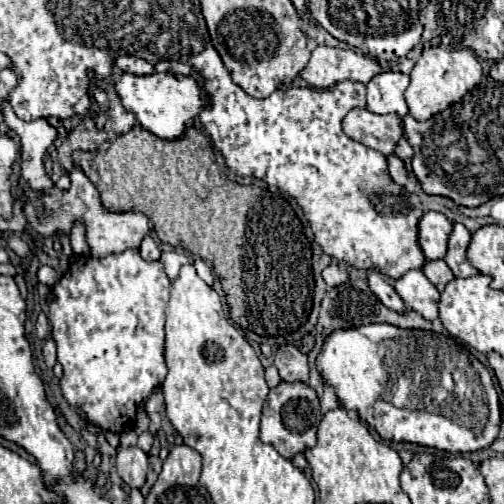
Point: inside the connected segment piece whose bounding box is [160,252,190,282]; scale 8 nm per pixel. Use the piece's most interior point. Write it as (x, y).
(172, 261)

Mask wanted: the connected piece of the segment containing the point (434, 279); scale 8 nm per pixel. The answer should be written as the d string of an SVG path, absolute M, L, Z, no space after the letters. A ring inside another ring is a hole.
M428 260L428 264L422 266L422 272L428 274L428 280L438 288L438 292L442 292L444 286L454 278L444 260Z

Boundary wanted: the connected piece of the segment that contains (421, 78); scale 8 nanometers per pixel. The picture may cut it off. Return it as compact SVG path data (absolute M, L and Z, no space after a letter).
M428 48L418 58L412 74L410 86L404 92L410 114L416 120L428 120L430 116L446 110L450 104L462 100L482 80L482 66L470 50L448 50L448 48Z

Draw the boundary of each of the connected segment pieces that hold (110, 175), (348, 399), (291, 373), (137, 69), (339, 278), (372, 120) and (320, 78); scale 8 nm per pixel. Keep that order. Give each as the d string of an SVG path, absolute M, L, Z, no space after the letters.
M134 124L126 134L120 134L114 142L110 142L110 146L108 146L106 150L96 150L96 152L80 152L80 150L76 150L76 152L72 154L72 162L74 162L74 164L80 164L80 168L84 170L84 174L86 174L86 176L90 178L90 182L98 188L98 192L100 192L100 196L102 196L102 206L104 206L106 210L110 210L110 212L132 212L132 210L134 210L134 212L142 212L142 214L146 214L146 216L152 220L154 230L156 230L158 238L160 238L164 244L170 244L170 246L174 246L174 248L176 248L176 246L182 246L186 252L190 252L190 254L200 254L204 260L208 260L208 262L212 264L216 276L220 278L222 288L224 288L226 302L228 302L228 308L230 308L230 318L232 318L234 322L238 322L240 328L250 330L250 332L254 332L254 334L258 334L258 336L284 336L284 334L296 330L298 326L302 326L302 324L306 322L306 318L308 318L308 314L310 314L310 308L312 308L312 298L310 298L310 296L312 296L312 290L314 290L314 278L312 278L312 272L310 272L310 256L312 256L312 252L310 252L308 240L304 238L302 222L296 218L294 210L290 208L290 204L288 204L284 198L274 198L274 196L272 196L268 190L264 190L264 188L238 186L238 184L232 184L232 182L224 180L224 176L222 176L222 172L220 172L220 168L218 168L218 164L216 164L216 160L214 160L214 154L212 154L210 144L208 144L206 136L204 136L198 128L190 126L190 128L186 128L186 132L184 132L180 138L162 140L162 138L154 136L152 132L144 130L140 124Z
M368 324L332 332L316 358L324 382L336 390L340 406L354 410L360 420L374 428L380 438L394 442L412 442L438 448L452 454L476 452L490 446L500 432L500 400L490 372L464 350L454 338L426 332L402 330L392 324Z
M294 344L280 346L274 352L274 366L280 372L280 378L286 382L308 382L308 360Z
M118 56L116 66L122 72L130 72L130 74L138 74L138 76L154 72L154 66L150 62L142 60L142 58L136 58L136 56Z
M330 264L324 268L322 272L322 278L328 286L338 286L342 282L346 282L348 274L346 274L346 266L344 264Z
M366 108L350 110L342 120L342 128L352 140L374 148L384 156L394 152L394 146L402 136L402 120L398 114L374 114Z
M316 46L310 62L304 66L300 76L312 88L330 88L342 80L356 80L366 84L372 76L386 70L380 62L356 52L330 46Z

